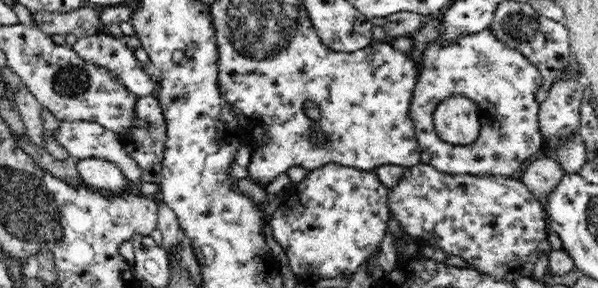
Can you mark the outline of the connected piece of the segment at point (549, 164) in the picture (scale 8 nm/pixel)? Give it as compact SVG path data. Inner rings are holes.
M551 156L539 157L523 172L520 181L534 194L542 204L546 194L559 184L566 172Z

